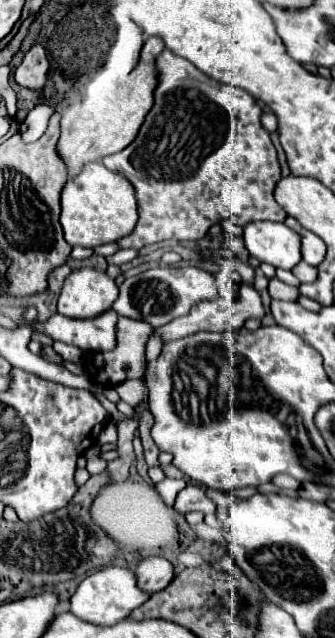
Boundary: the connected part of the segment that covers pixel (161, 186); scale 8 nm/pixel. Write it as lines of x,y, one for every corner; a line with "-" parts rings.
164,50
158,56
156,66
160,76
160,84
154,92
156,100
140,126
138,136
124,150
102,158
106,168
132,182
138,198
138,224
126,238
116,240
116,244
120,248
140,250
142,246
162,240
198,240
206,236
210,226
222,220
230,220
240,228
256,220
284,222
286,212
274,200
274,188
280,180
280,164
270,134
260,124
262,110
256,100
240,88
214,82
194,68
192,62
170,54
170,50

